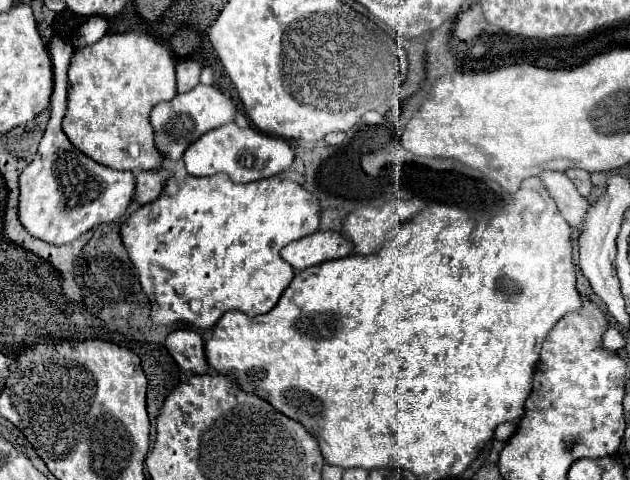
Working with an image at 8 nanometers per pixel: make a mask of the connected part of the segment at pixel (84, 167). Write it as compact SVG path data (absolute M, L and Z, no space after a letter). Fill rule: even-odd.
M53 36L49 42L49 54L53 60L51 118L39 142L35 160L19 176L19 188L21 188L19 218L31 236L47 240L51 244L69 244L87 230L91 230L93 226L115 222L127 212L135 196L135 176L129 170L121 172L97 164L69 142L69 138L61 128L61 120L67 108L65 74L69 68L73 46L69 40Z

